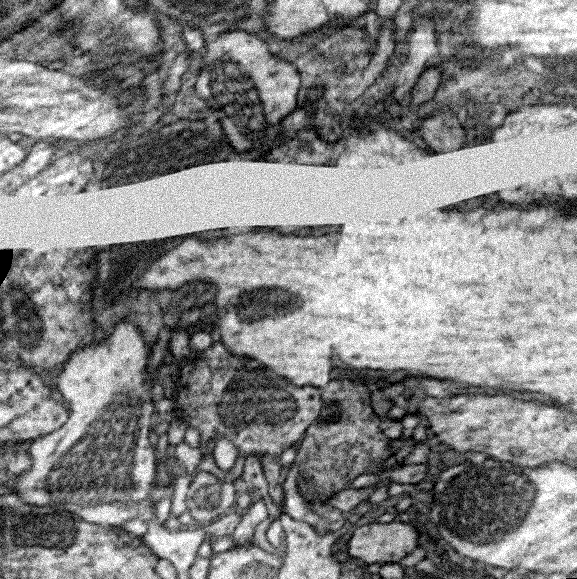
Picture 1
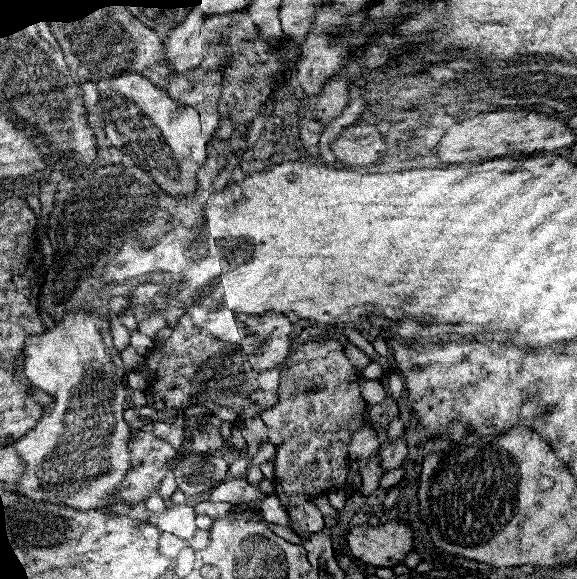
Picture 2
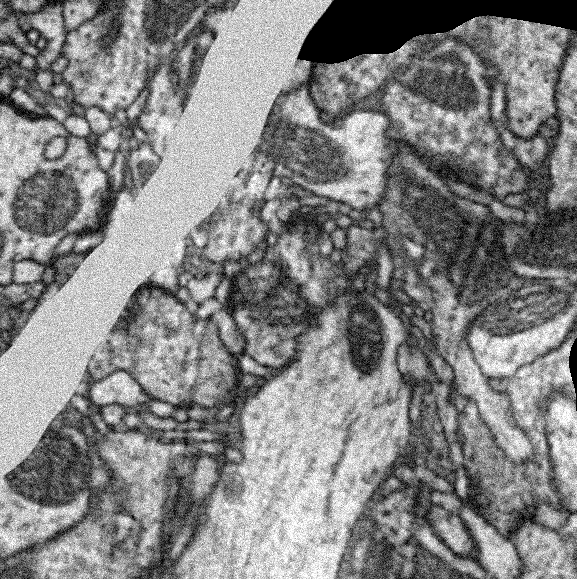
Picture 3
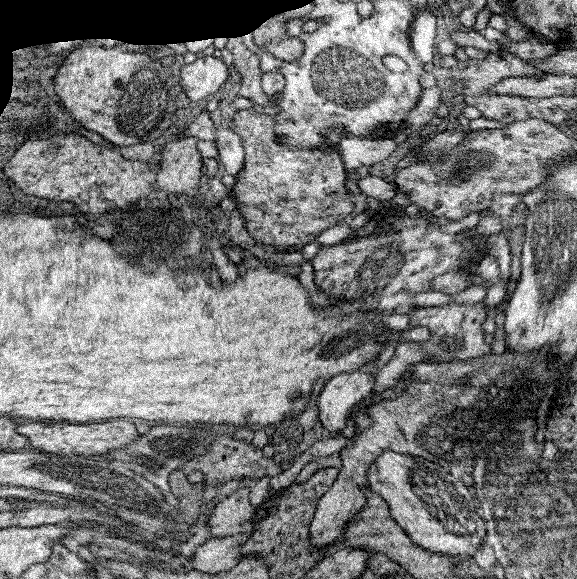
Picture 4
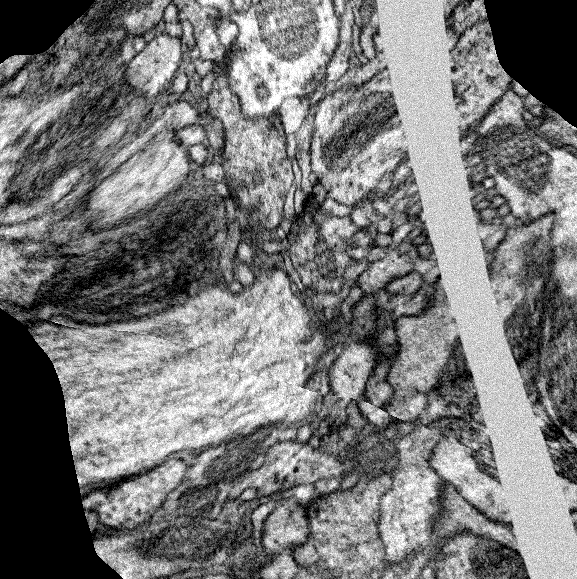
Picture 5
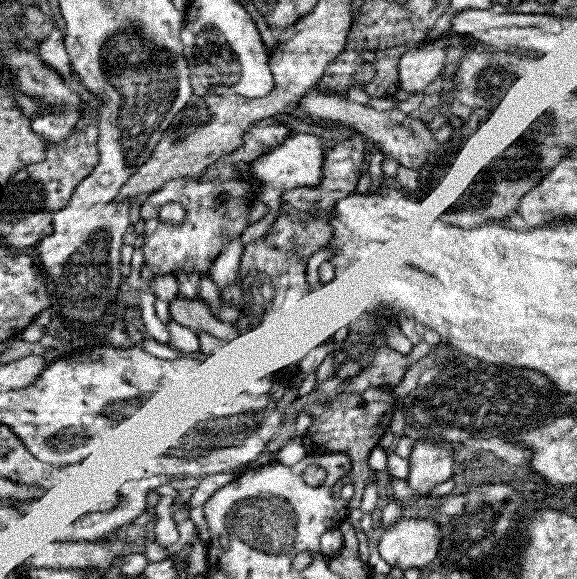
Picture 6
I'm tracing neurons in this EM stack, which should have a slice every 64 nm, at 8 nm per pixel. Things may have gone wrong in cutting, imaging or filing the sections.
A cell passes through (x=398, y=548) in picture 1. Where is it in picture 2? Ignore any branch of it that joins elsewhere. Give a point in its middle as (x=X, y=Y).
(x=384, y=545)

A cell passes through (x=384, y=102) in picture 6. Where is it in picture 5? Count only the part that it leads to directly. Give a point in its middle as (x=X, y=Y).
(x=323, y=486)

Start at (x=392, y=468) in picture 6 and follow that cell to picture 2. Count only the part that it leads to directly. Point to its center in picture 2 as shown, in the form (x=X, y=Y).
(x=390, y=456)

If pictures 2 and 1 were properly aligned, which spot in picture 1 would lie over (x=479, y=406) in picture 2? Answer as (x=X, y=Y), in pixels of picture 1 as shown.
(x=510, y=443)

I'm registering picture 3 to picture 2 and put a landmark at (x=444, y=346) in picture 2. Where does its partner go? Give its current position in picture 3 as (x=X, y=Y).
(x=179, y=491)

